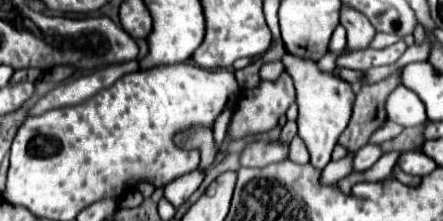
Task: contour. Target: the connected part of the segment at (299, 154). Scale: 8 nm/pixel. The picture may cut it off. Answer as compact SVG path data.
M294 137L292 141L290 141L290 151L288 151L288 159L290 161L296 161L296 163L306 163L308 159L310 159L310 155L308 155L308 151L306 151L306 145L302 143L302 139L298 139L298 137Z

